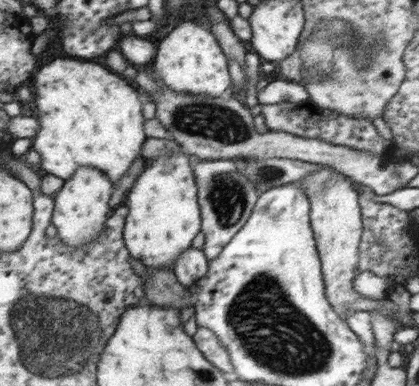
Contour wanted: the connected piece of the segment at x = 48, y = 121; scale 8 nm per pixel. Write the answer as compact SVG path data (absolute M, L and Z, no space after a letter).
M58 58L58 60L52 60L50 64L42 66L40 72L36 74L34 78L35 82L35 106L38 110L38 119L40 119L41 127L40 132L32 140L32 150L39 153L41 158L41 168L46 173L53 174L54 176L63 178L65 181L72 179L72 176L76 174L77 170L84 167L94 167L103 170L113 181L114 186L118 184L118 180L130 170L130 164L133 162L140 162L143 157L141 152L144 150L144 144L149 139L144 132L144 114L142 114L142 108L144 108L144 102L142 103L142 95L132 87L124 78L121 78L120 74L110 72L108 68L100 66L100 64L94 64L94 62L80 62L80 60L68 60L68 58Z

